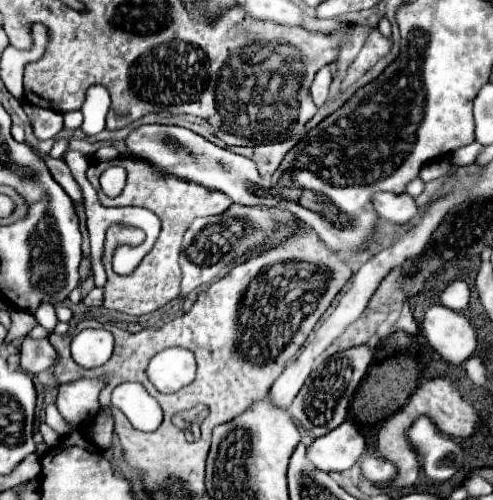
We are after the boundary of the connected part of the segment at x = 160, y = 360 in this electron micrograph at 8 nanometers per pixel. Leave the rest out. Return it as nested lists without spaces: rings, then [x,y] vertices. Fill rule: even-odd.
[[[172,346],[158,352],[148,364],[146,374],[149,381],[162,394],[178,392],[188,386],[196,374],[194,354],[186,348]]]

